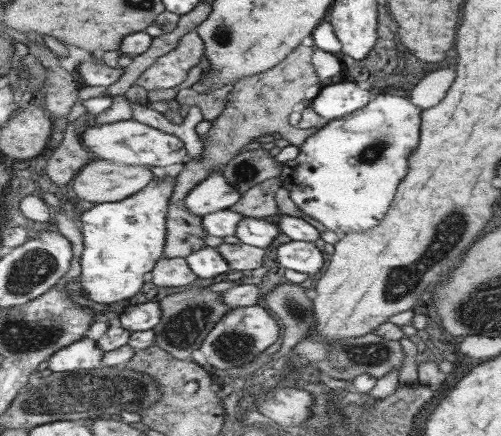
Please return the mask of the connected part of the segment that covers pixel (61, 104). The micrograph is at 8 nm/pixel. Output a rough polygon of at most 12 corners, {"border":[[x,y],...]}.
{"border":[[27,41],[46,69],[44,103],[52,117],[70,115],[78,101],[76,75],[45,46]]}

